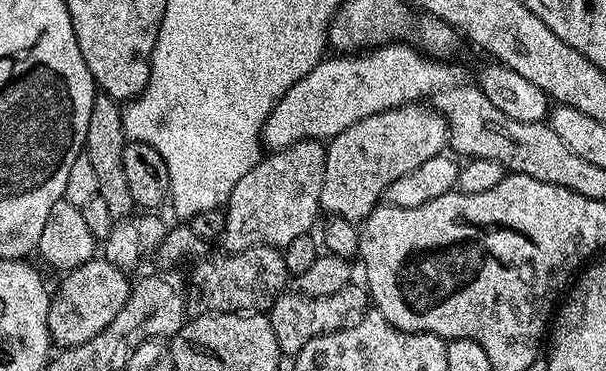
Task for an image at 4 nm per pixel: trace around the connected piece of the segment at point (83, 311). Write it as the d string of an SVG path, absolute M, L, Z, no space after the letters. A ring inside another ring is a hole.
M94 259L83 263L83 267L75 267L64 274L65 277L52 290L49 298L49 314L47 327L49 339L54 346L61 349L79 347L87 343L87 339L95 339L119 311L123 311L123 303L127 303L131 281L126 270L112 265L104 259Z

